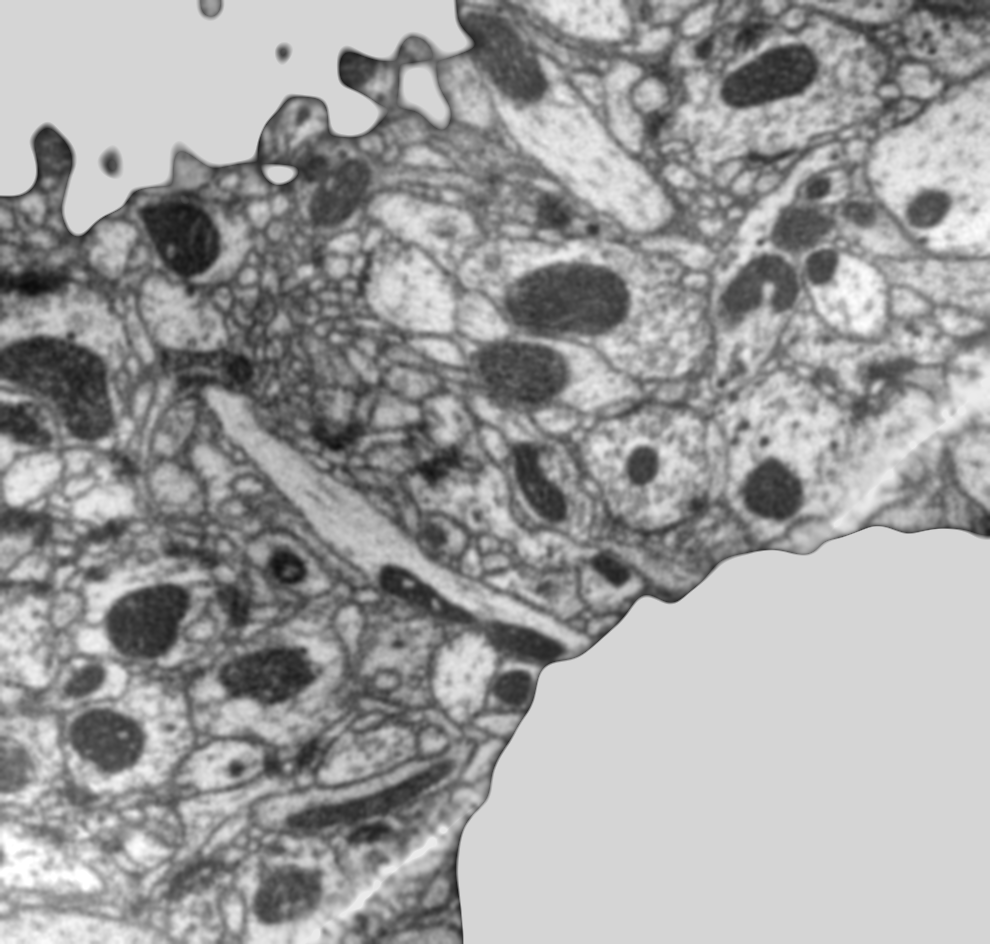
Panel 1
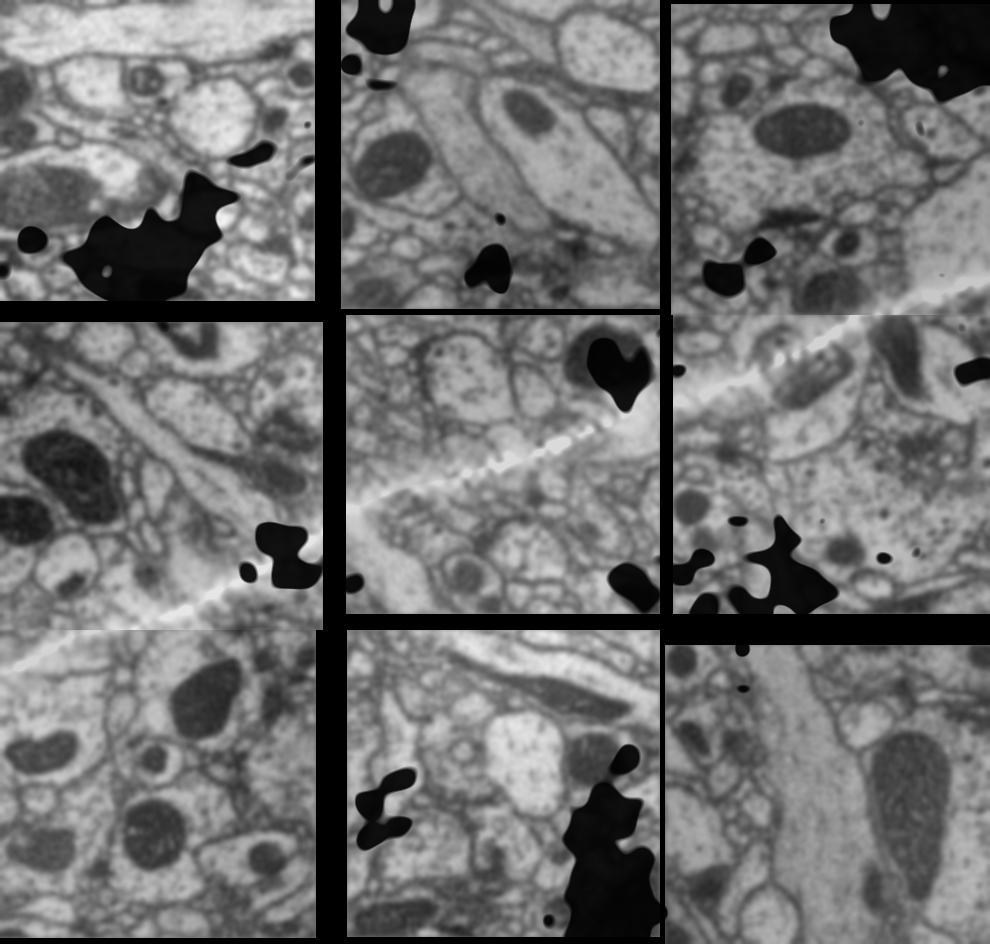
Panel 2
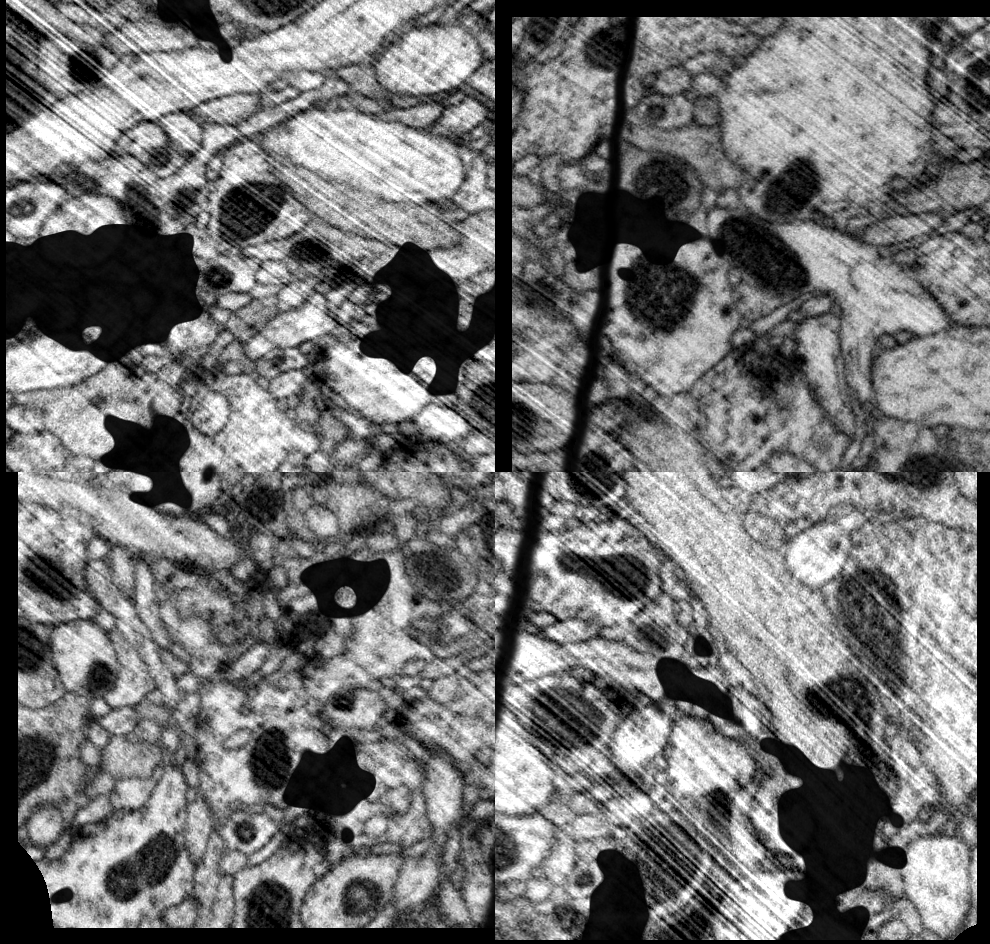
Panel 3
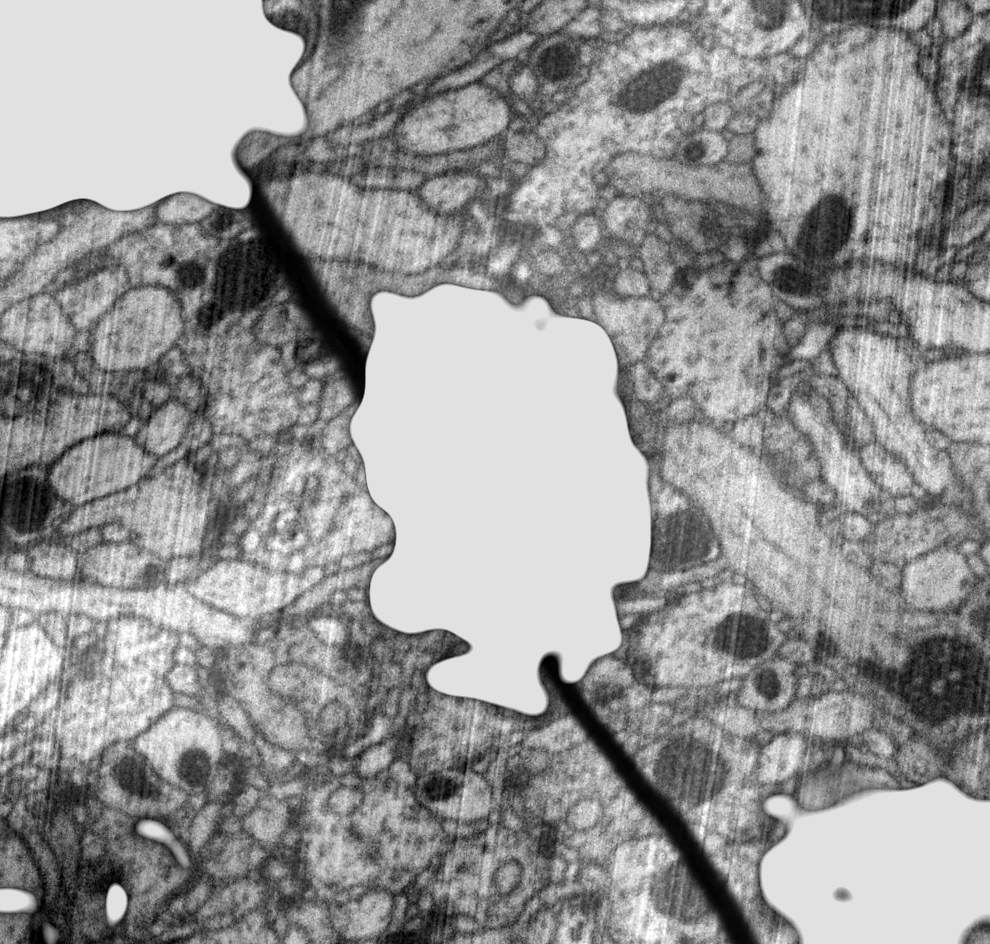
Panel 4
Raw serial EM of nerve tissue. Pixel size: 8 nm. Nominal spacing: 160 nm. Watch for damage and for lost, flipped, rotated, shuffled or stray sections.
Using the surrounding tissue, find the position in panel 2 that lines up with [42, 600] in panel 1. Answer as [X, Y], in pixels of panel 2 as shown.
[101, 685]

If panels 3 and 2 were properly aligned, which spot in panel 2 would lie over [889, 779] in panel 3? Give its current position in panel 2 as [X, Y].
[883, 927]

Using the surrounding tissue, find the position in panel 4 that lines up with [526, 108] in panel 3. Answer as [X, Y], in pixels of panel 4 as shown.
[540, 153]

